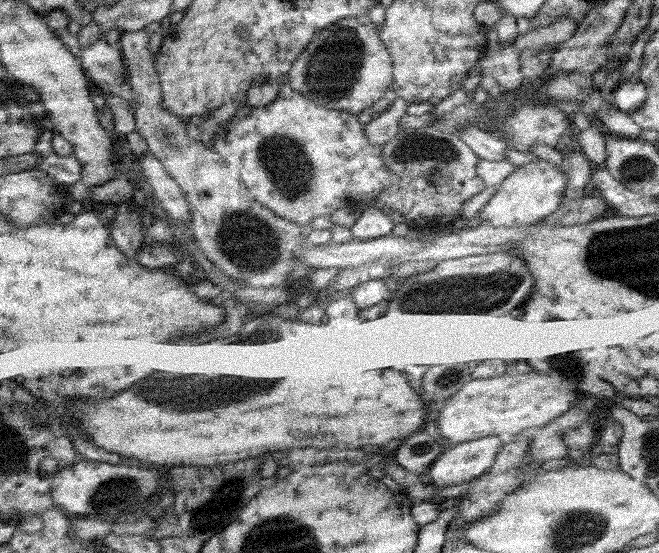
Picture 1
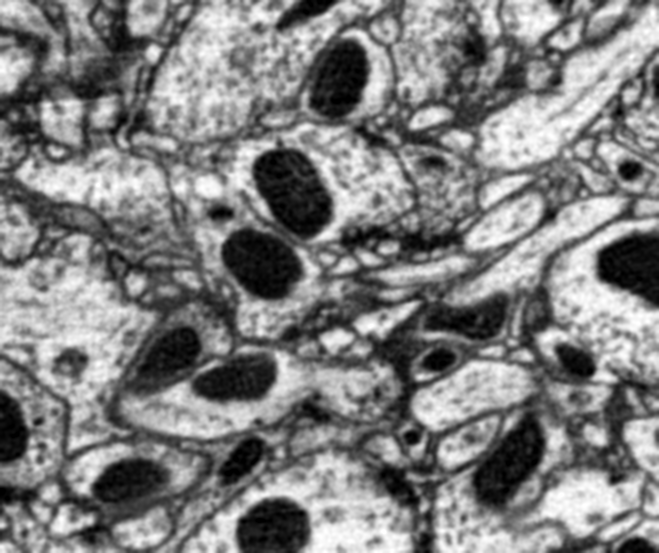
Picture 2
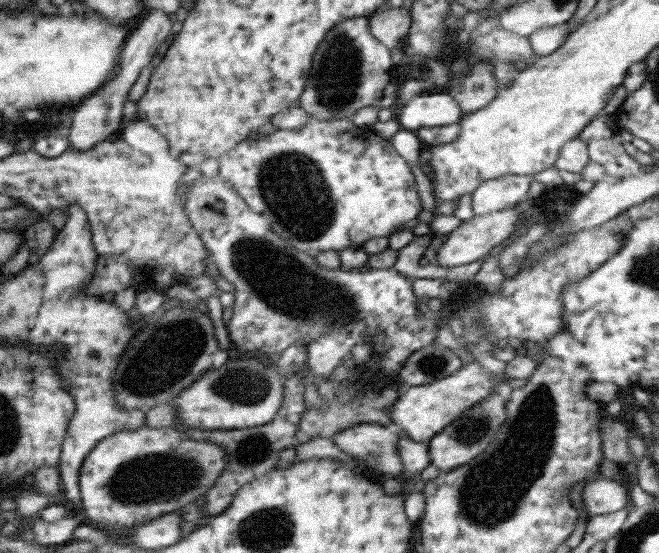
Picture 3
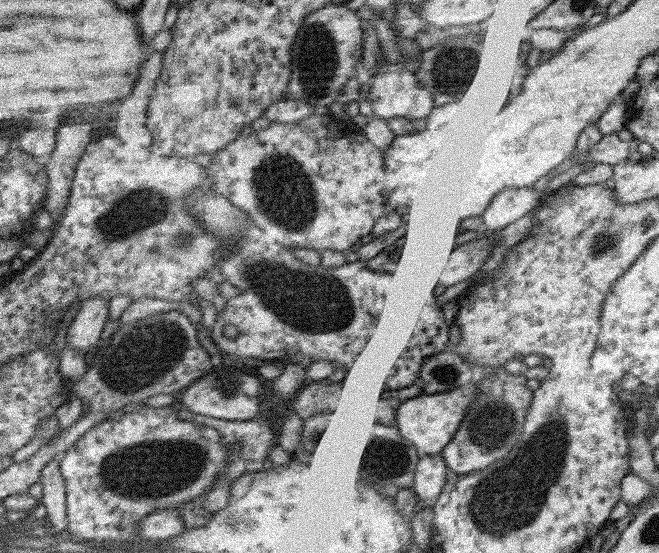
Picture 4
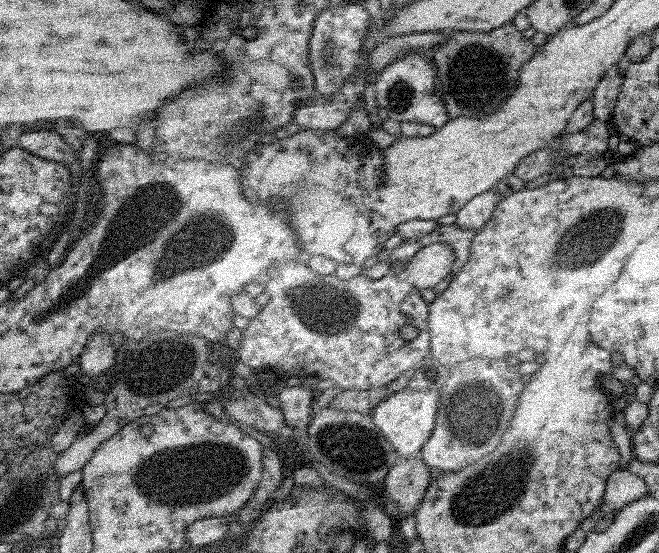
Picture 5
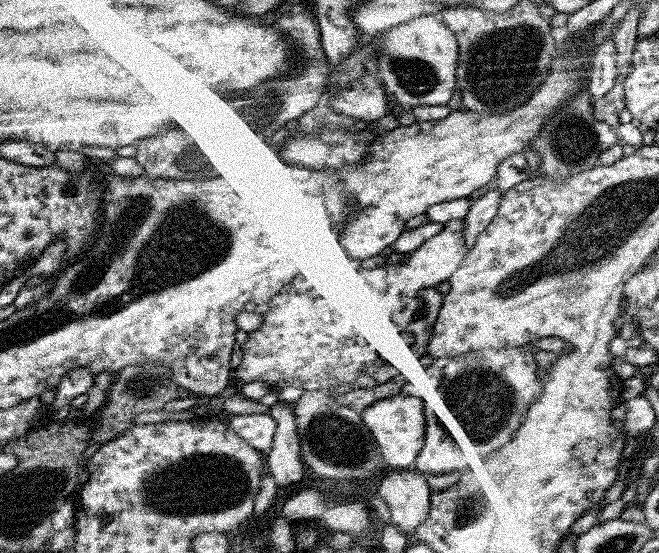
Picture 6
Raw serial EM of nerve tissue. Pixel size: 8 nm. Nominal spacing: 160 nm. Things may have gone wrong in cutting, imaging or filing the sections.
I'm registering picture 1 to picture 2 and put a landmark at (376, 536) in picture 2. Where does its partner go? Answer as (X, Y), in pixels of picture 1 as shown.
(378, 550)

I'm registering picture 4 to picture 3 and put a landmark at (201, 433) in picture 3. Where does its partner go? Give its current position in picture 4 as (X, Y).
(181, 426)

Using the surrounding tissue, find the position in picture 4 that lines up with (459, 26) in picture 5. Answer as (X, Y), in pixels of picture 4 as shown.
(442, 20)

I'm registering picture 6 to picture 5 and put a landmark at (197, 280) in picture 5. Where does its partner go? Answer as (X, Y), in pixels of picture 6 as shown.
(181, 292)

